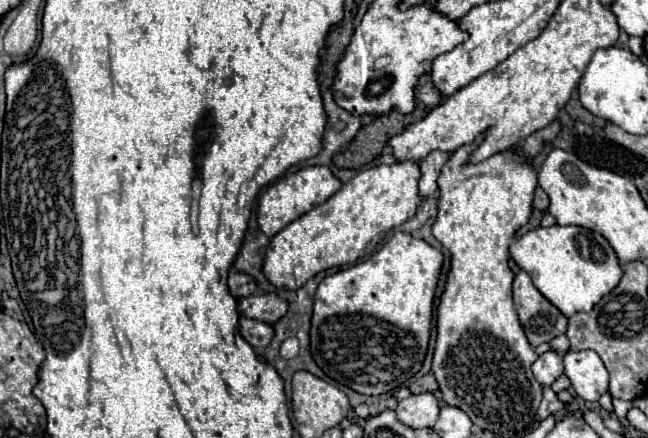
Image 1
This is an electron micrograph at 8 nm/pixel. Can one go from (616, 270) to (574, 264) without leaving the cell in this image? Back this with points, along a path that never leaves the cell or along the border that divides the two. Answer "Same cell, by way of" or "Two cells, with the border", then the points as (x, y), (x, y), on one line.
Same cell, by way of (595, 272)

